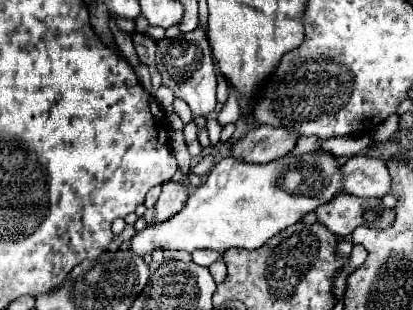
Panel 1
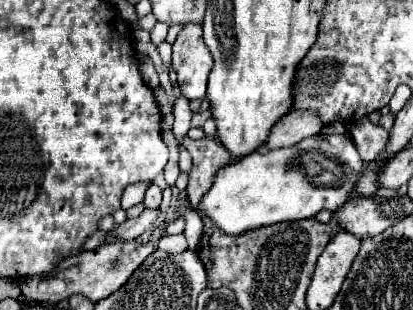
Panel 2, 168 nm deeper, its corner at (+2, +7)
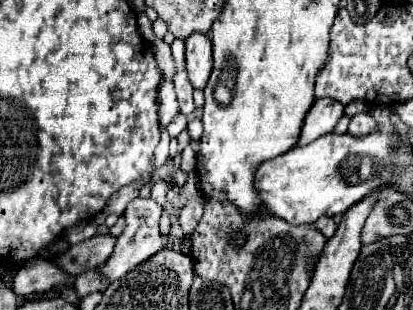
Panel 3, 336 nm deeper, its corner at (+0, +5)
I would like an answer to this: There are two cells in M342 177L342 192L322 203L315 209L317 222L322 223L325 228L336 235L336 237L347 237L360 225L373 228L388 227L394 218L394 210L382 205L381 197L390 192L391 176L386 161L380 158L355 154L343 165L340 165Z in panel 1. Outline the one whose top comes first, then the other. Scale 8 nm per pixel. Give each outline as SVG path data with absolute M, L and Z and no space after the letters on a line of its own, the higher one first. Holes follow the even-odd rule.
M355 154L340 165L342 192L354 197L381 198L390 192L391 176L386 161Z
M340 192L314 210L317 222L336 235L347 237L360 225L373 228L388 227L394 210L382 205L380 198L361 198Z

